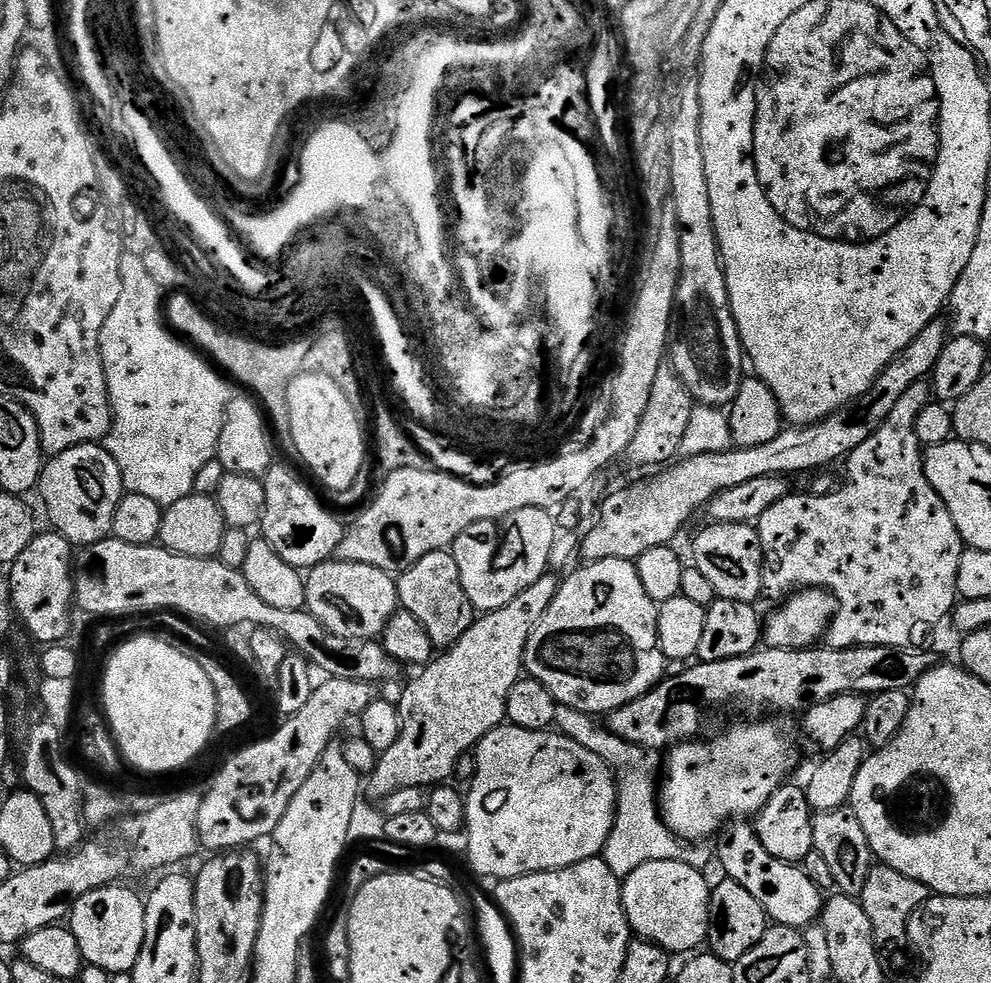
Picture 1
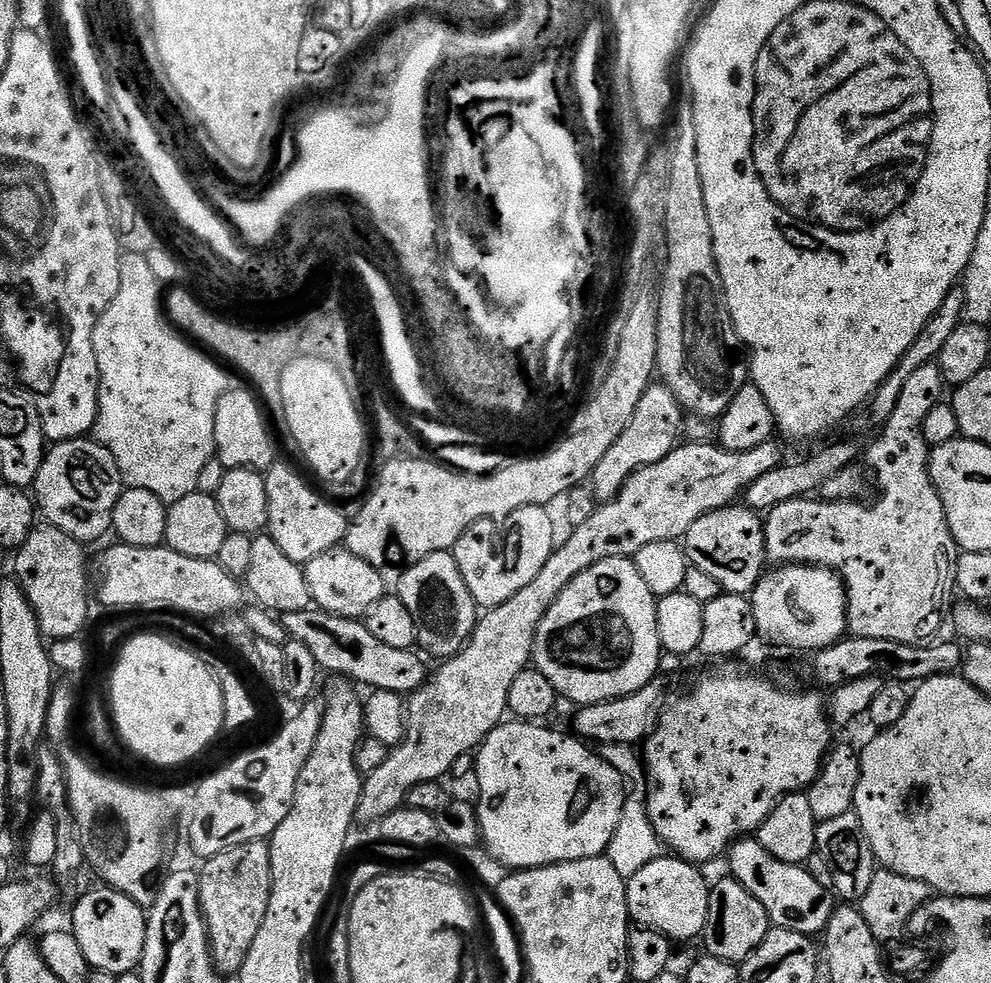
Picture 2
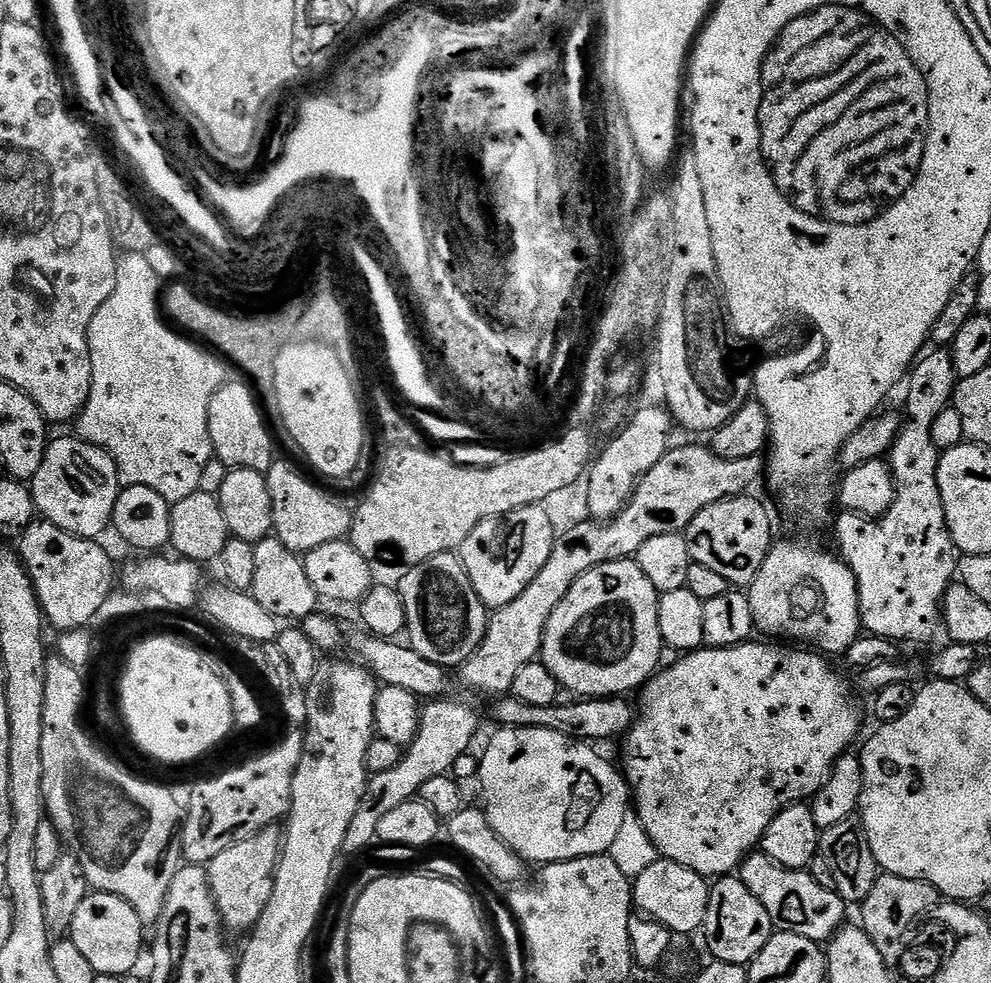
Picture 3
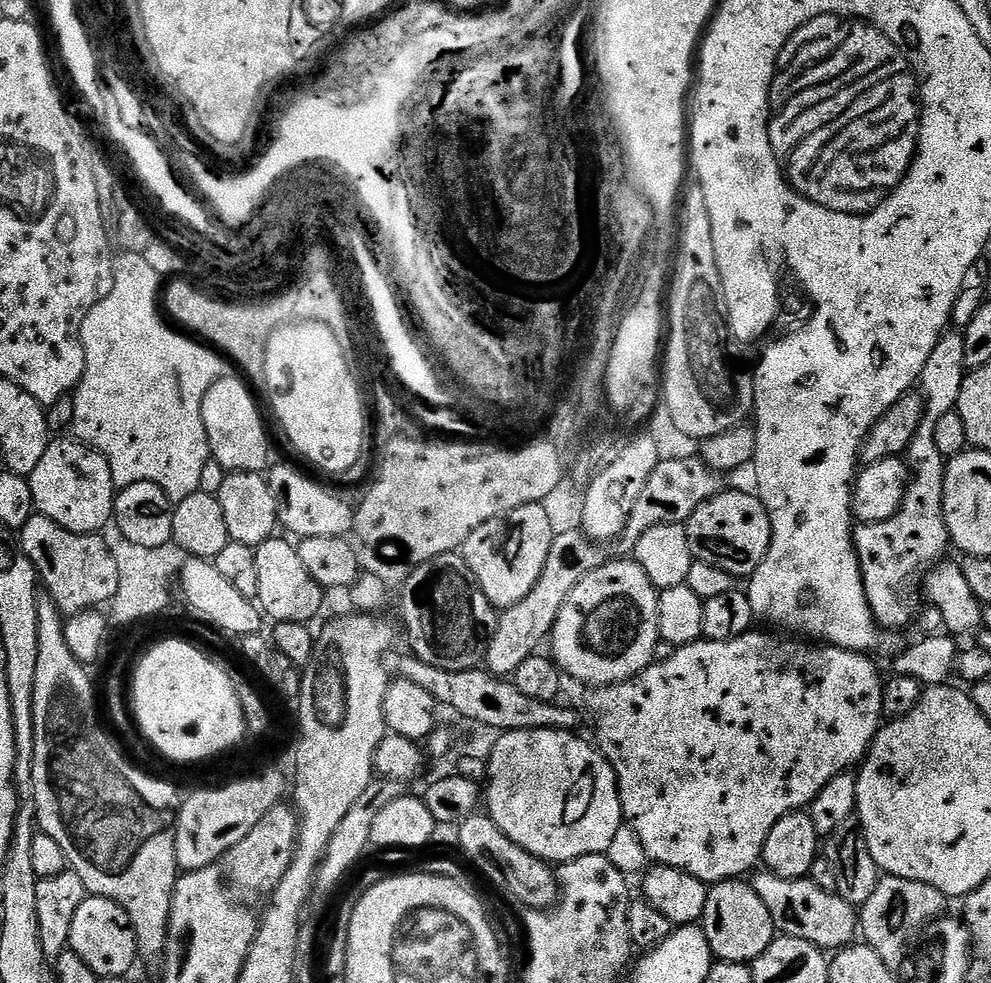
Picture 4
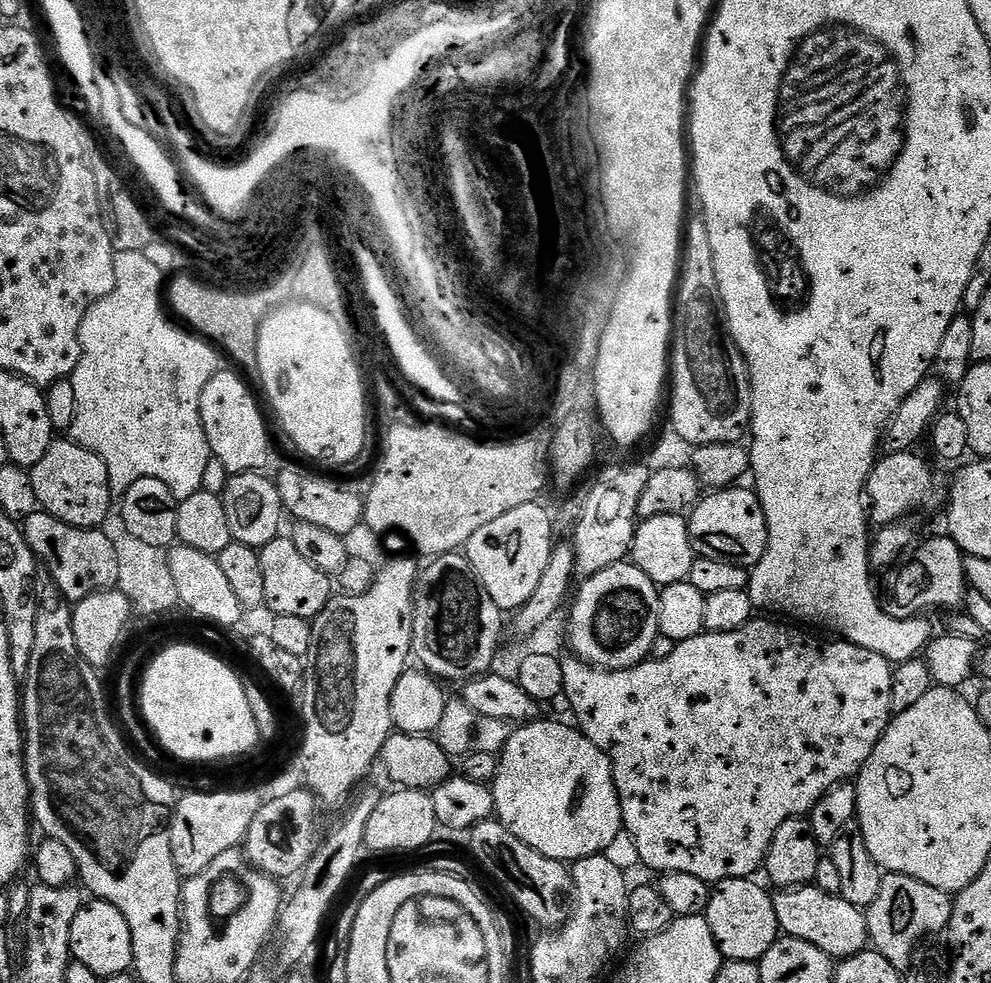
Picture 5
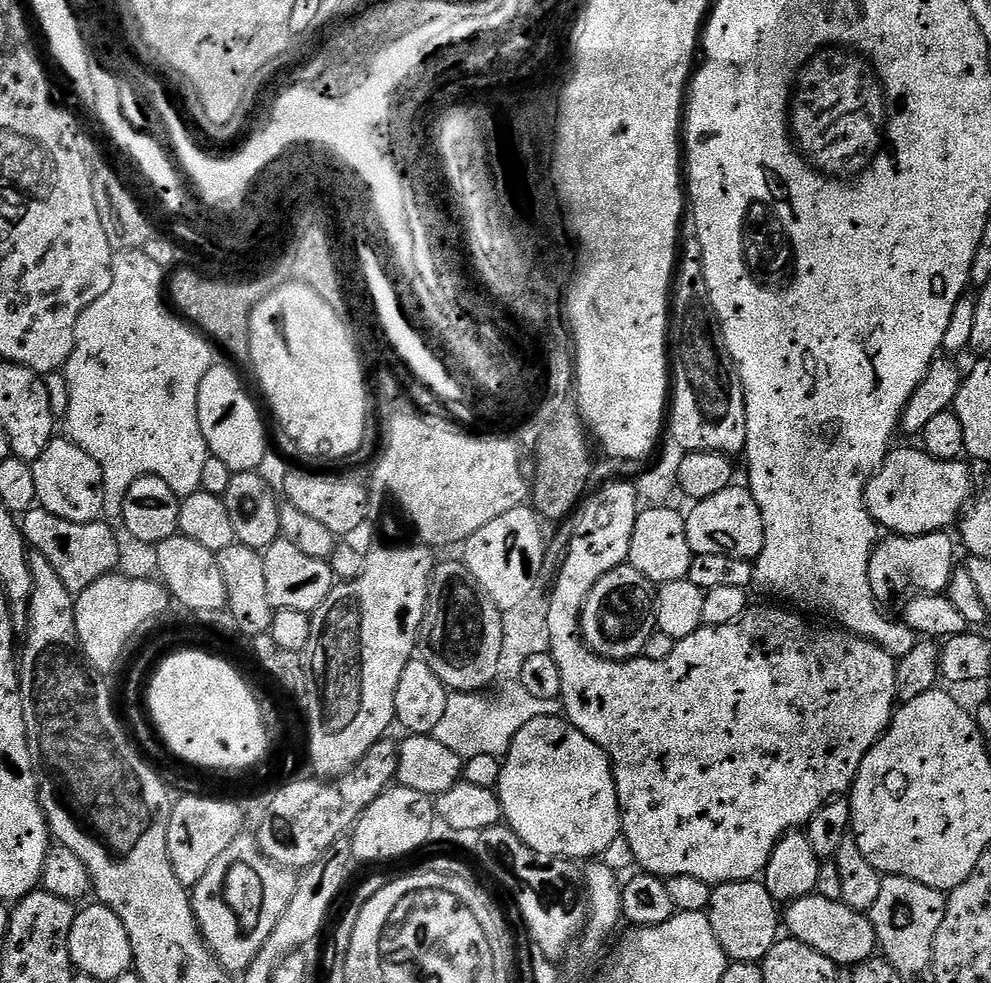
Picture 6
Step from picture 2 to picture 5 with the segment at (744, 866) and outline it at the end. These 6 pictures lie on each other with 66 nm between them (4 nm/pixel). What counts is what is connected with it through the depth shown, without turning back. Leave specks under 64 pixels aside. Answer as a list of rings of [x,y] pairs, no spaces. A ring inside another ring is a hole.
[[[805,886],[795,890],[777,891],[772,901],[783,935],[810,942],[837,961],[845,960],[869,947],[867,915],[840,895],[824,893],[815,886]]]

